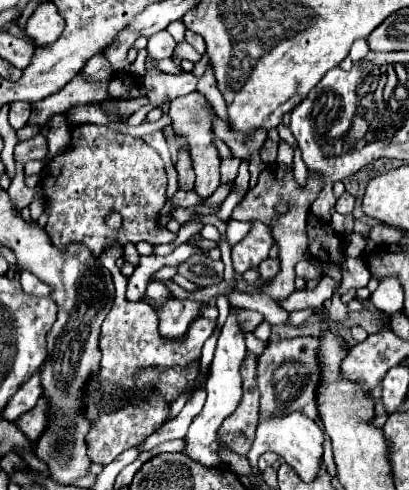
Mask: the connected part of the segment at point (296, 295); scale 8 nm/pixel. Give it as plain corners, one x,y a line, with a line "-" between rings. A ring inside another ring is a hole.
325,275
315,289
293,291
287,299
279,301
277,304
289,312
307,309
307,307
321,307
323,301
331,297
331,293
333,293
335,287
337,287
337,281
335,281
333,277
327,277
327,275

